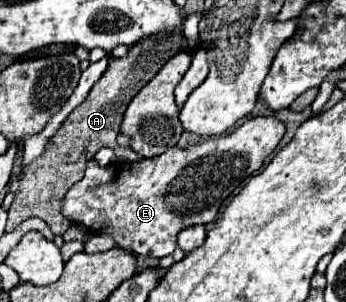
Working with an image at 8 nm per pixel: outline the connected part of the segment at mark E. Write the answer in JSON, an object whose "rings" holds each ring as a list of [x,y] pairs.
{"rings":[[[252,117],[230,135],[212,137],[184,149],[174,145],[152,159],[110,163],[106,167],[90,159],[84,177],[62,197],[62,215],[72,225],[80,225],[90,233],[112,237],[118,247],[142,257],[160,259],[178,247],[176,235],[182,229],[216,219],[224,199],[262,167],[284,131],[284,123],[276,117]]]}

